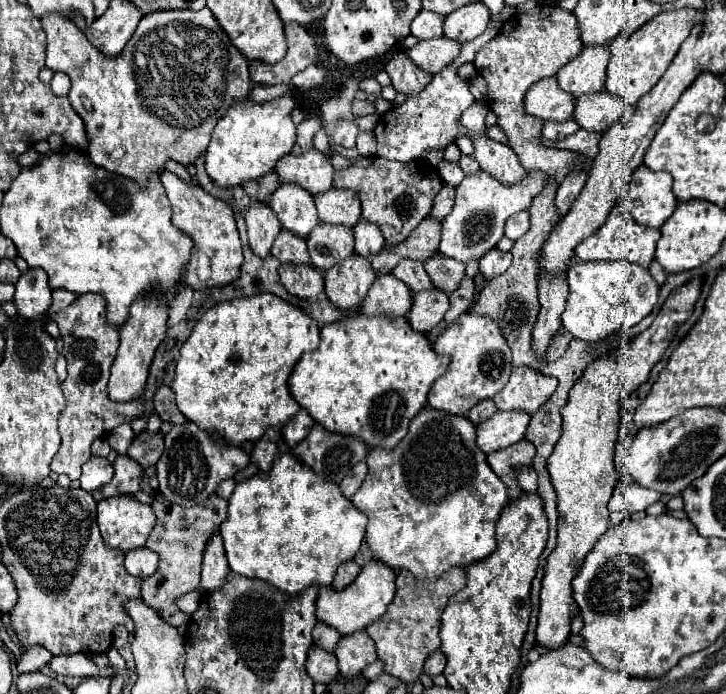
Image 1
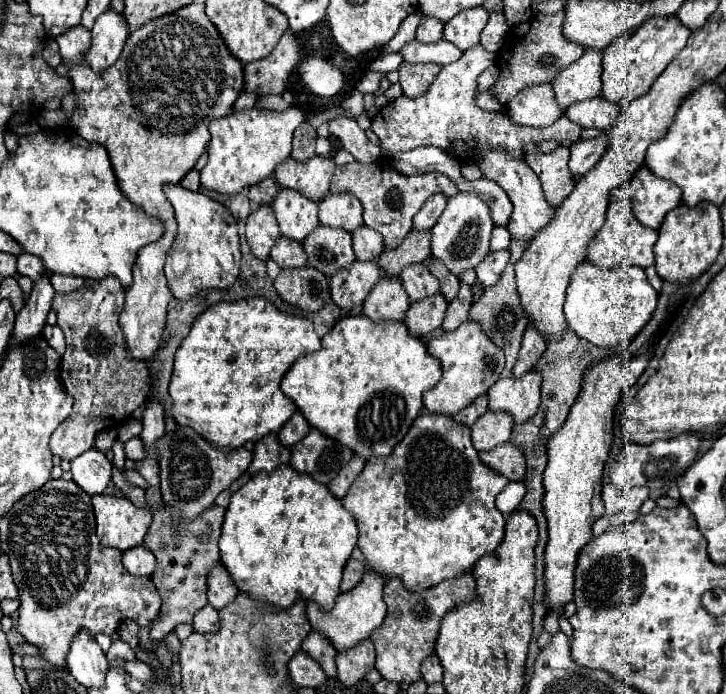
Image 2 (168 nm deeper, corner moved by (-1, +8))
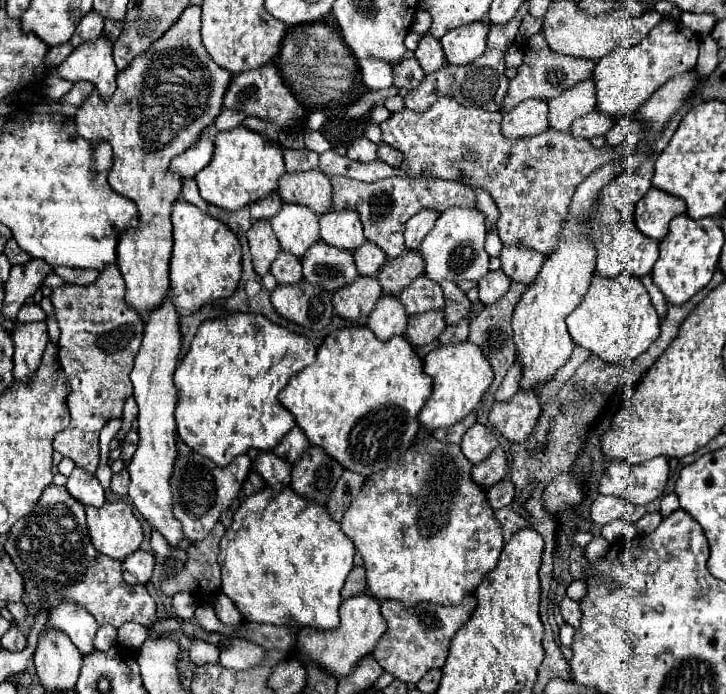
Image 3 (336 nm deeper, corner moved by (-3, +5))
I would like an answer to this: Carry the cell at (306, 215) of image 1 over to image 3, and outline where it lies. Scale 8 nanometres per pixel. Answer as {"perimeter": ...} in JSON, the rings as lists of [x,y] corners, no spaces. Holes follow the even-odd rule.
{"perimeter":[[[283,203],[281,211],[271,219],[281,249],[303,257],[305,251],[319,241],[319,215],[305,205]]]}

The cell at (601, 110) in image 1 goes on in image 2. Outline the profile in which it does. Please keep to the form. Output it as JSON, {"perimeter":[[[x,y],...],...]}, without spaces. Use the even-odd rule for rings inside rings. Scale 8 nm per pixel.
{"perimeter":[[[589,98],[583,102],[575,102],[567,112],[571,122],[583,128],[607,130],[615,122],[619,114],[619,106],[615,102],[607,102],[605,98]]]}

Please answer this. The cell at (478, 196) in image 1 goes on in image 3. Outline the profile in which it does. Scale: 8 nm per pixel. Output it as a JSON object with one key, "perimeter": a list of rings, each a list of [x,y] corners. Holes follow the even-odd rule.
{"perimeter":[[[451,207],[439,215],[435,227],[425,235],[421,243],[421,255],[425,259],[425,275],[433,281],[449,279],[455,283],[461,281],[479,281],[489,271],[489,255],[485,251],[485,215],[475,207]]]}

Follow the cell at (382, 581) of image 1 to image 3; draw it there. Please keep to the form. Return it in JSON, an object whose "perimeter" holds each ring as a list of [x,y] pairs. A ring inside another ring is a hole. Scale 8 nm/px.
{"perimeter":[[[361,593],[357,597],[349,597],[347,601],[343,601],[339,607],[339,617],[341,617],[341,623],[333,631],[303,627],[299,631],[297,651],[301,655],[299,657],[301,661],[315,661],[317,665],[329,669],[335,677],[345,677],[363,655],[369,655],[373,651],[375,643],[385,633],[387,623],[379,613],[379,601],[369,593]]]}

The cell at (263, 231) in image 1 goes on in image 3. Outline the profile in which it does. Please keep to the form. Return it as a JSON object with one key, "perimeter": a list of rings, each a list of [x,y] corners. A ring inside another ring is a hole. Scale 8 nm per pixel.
{"perimeter":[[[255,221],[251,229],[247,231],[247,239],[249,239],[251,255],[253,255],[253,267],[263,277],[271,269],[271,263],[277,257],[277,253],[281,251],[279,241],[271,229],[271,223]]]}

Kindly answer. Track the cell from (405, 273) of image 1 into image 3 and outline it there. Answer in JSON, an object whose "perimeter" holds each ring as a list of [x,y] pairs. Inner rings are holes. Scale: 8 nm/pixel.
{"perimeter":[[[419,275],[399,295],[407,315],[417,315],[429,309],[443,309],[443,291],[439,283],[433,283],[427,275]]]}

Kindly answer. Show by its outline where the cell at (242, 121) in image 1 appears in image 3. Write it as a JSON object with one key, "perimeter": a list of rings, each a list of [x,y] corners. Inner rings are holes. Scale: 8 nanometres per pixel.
{"perimeter":[[[239,125],[231,131],[219,131],[213,143],[215,155],[211,163],[195,177],[201,197],[207,203],[235,211],[257,199],[263,199],[269,195],[269,191],[277,189],[277,179],[285,173],[283,149],[277,141],[271,141],[267,135]]]}

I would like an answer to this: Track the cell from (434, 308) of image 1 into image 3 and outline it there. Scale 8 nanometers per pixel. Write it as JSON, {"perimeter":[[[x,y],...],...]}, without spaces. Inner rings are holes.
{"perimeter":[[[433,309],[433,311],[417,313],[417,315],[409,317],[407,341],[409,341],[413,347],[427,345],[427,343],[431,343],[433,339],[437,339],[445,327],[447,327],[447,323],[445,323],[443,311]]]}

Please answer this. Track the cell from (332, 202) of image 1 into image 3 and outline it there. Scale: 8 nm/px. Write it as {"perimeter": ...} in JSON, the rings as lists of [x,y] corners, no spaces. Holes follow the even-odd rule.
{"perimeter":[[[331,209],[319,217],[321,239],[329,245],[355,251],[365,241],[361,219],[355,209]]]}

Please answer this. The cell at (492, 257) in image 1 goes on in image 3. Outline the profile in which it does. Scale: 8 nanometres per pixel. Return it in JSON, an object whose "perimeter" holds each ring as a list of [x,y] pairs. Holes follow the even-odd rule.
{"perimeter":[[[489,271],[485,277],[479,279],[479,299],[483,305],[491,305],[495,303],[501,295],[505,295],[505,291],[509,289],[511,279],[501,271]]]}

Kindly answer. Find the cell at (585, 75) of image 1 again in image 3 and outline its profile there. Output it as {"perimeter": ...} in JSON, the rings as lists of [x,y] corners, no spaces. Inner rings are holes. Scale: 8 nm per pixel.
{"perimeter":[[[587,77],[573,87],[569,87],[563,95],[549,101],[549,127],[563,131],[569,129],[571,121],[595,109],[597,89],[593,77]]]}

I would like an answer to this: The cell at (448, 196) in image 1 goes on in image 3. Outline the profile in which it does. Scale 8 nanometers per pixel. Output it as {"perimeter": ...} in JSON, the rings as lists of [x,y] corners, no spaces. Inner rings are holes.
{"perimeter":[[[423,209],[421,213],[417,213],[417,215],[413,215],[409,219],[407,229],[405,229],[405,245],[407,245],[407,249],[419,249],[423,237],[433,229],[437,217],[439,217],[437,211]]]}

